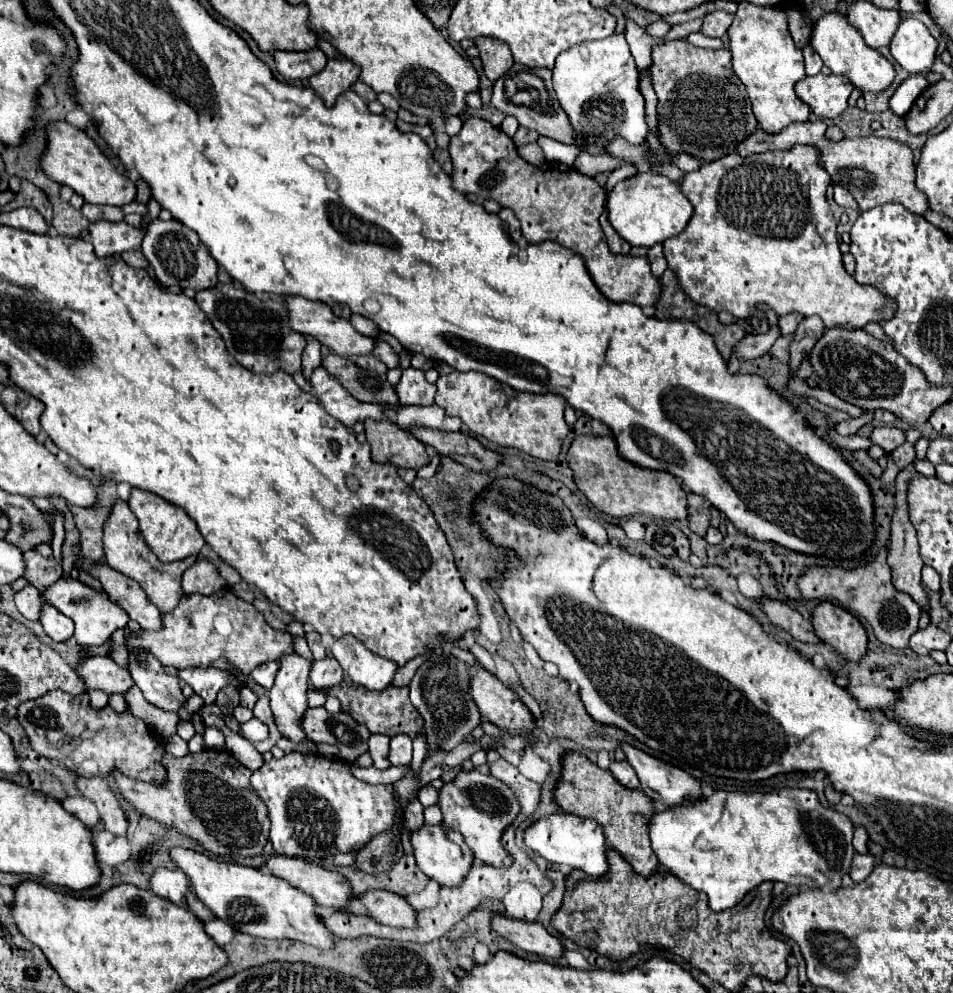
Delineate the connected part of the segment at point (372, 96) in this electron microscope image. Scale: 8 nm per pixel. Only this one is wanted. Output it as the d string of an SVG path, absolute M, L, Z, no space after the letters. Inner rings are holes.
M356 82L356 84L352 86L352 90L354 90L364 102L372 102L372 100L376 100L376 92L374 92L372 88L368 88L364 82Z

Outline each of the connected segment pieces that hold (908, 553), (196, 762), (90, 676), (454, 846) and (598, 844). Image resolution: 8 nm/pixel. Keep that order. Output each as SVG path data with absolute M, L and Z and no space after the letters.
M908 464L904 470L900 470L898 478L896 478L896 494L894 494L894 500L896 500L896 510L894 510L894 516L892 516L892 536L890 536L890 554L888 554L888 564L892 568L892 580L894 580L894 586L900 590L900 592L906 592L910 594L918 606L922 608L928 608L928 598L926 598L926 592L922 590L922 582L920 582L920 570L922 570L922 558L920 558L920 548L918 548L918 540L916 540L916 530L910 522L910 514L908 514L908 480L912 480L912 476L916 476L916 468L914 464Z
M202 750L174 758L164 754L168 780L164 784L144 784L126 778L122 772L112 772L120 794L148 818L174 828L176 832L196 840L214 856L256 856L268 840L268 810L248 786L250 770L242 766L226 750Z
M106 656L84 658L80 666L76 666L76 674L84 680L86 690L104 690L106 694L122 694L134 684L130 672Z
M424 824L418 830L410 832L410 844L414 848L414 858L416 858L416 866L432 880L436 880L442 886L456 886L460 884L460 880L466 876L466 872L472 866L472 852L470 848L464 844L460 832L446 828L442 824Z
M554 812L550 816L542 816L540 820L536 820L524 830L524 844L552 864L558 864L558 866L566 864L590 876L604 876L604 872L608 870L606 840L604 840L602 828L588 818L584 820L566 812Z

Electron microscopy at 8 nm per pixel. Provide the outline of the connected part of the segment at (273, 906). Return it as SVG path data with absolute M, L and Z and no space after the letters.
M172 848L170 858L188 876L196 898L210 912L214 912L214 916L226 920L232 928L268 940L290 938L316 948L332 948L332 936L320 924L314 912L316 902L312 900L312 896L290 886L286 880L276 878L270 872L262 872L258 868L234 862L216 862L202 852L186 848Z

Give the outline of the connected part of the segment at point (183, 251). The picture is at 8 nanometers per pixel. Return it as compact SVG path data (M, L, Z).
M152 220L148 224L146 236L142 240L142 254L148 258L150 266L156 272L156 278L164 286L186 286L192 290L206 290L218 284L218 264L216 260L208 254L206 246L200 242L198 234L184 228L178 220Z

